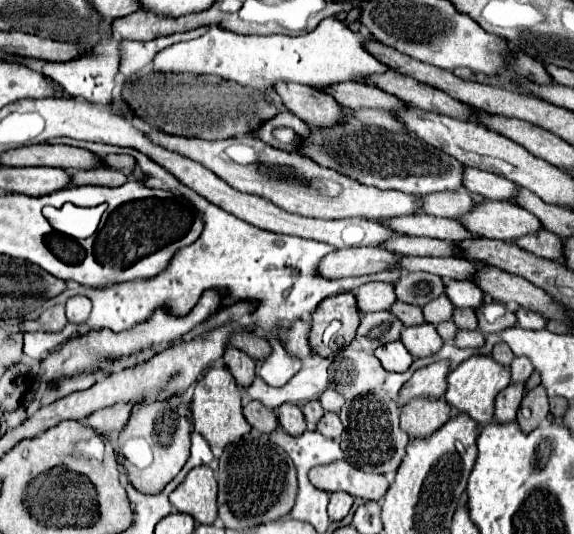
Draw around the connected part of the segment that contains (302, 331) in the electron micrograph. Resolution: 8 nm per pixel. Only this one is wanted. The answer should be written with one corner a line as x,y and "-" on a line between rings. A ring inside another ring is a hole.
297,321
291,329
283,329
283,333
281,333
281,339
285,341
287,351
293,353
299,359
311,357
311,347
309,347
309,341
307,341
309,327
311,325
305,323
305,321

